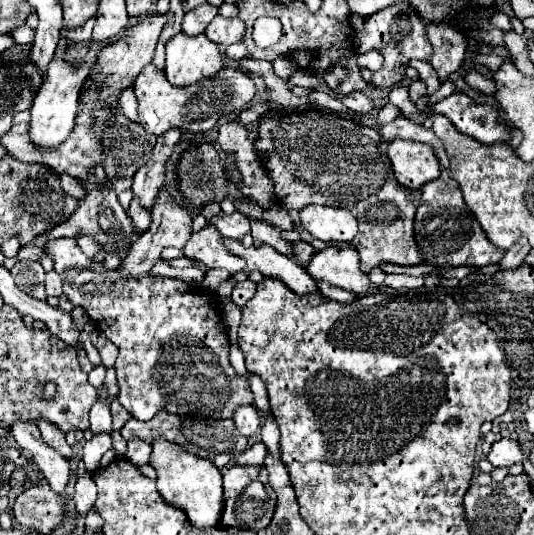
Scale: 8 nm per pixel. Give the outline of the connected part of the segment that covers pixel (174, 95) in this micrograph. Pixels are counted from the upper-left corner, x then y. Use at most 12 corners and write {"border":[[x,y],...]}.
{"border":[[148,64],[134,82],[142,128],[210,132],[256,96],[254,80],[224,66],[174,88]]}

